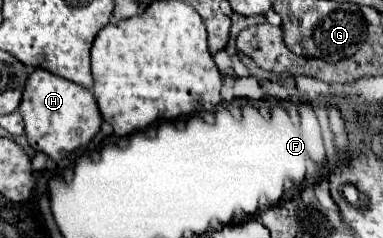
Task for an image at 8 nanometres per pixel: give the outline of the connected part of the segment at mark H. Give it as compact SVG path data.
M34 69L30 73L18 111L24 117L30 145L54 161L68 157L80 147L86 147L102 127L102 115L94 93L44 69Z

